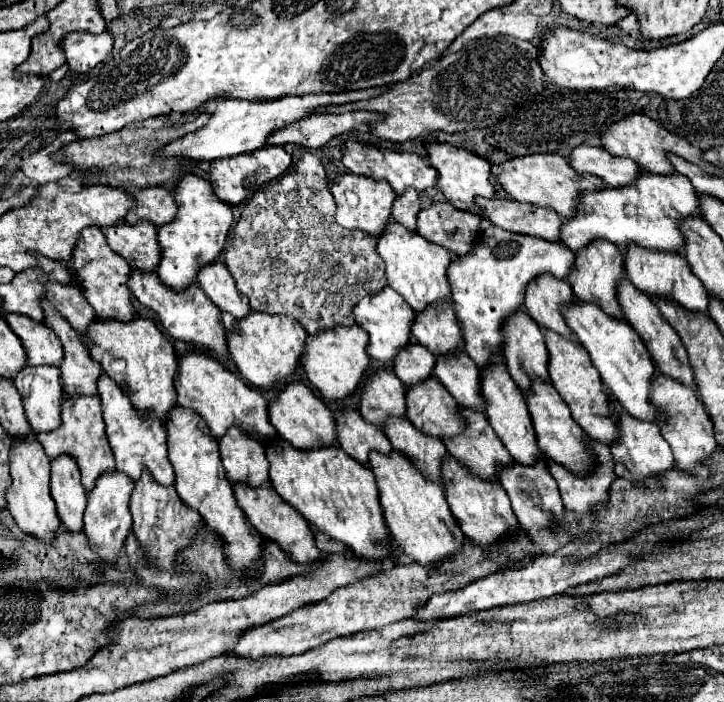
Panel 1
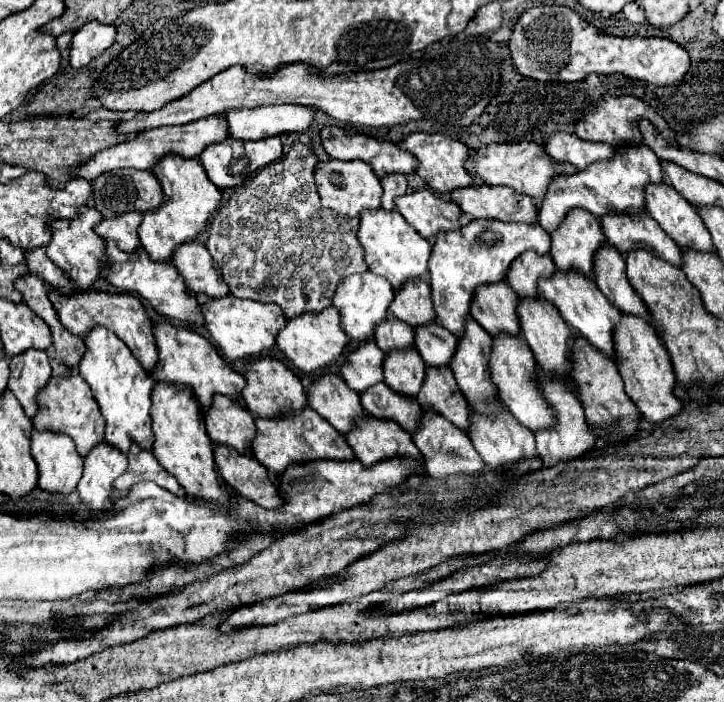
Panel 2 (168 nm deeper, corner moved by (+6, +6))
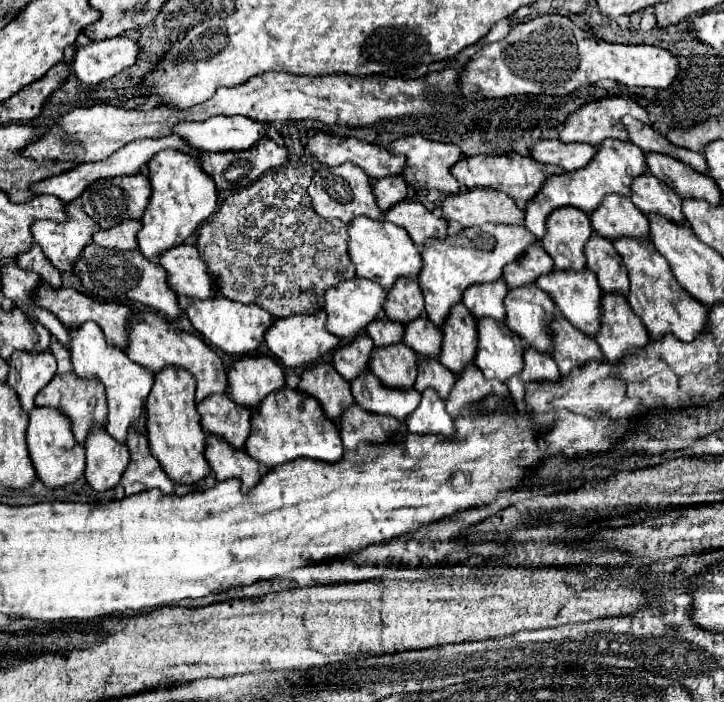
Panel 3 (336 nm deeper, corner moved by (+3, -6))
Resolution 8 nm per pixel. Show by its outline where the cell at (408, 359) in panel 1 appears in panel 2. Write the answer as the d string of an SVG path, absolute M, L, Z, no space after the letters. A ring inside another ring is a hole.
M387 318L383 324L379 324L379 328L375 328L375 342L383 352L389 352L393 348L413 348L413 328L401 320Z

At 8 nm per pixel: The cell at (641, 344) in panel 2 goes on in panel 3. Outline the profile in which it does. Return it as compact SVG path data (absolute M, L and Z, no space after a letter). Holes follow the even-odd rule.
M604 294L602 308L602 332L598 332L596 342L610 364L624 360L630 348L644 348L650 342L646 326L634 316L624 296Z

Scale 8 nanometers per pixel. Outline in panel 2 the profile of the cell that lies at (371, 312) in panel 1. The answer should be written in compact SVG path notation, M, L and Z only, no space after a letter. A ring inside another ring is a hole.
M371 270L343 278L337 284L335 296L333 296L333 306L339 310L339 316L341 316L341 328L347 332L349 338L355 338L359 342L373 338L375 324L379 324L385 318L385 312L387 312L393 296L395 296L395 292L391 288L391 284L387 284L387 280L383 280L383 276L377 276Z

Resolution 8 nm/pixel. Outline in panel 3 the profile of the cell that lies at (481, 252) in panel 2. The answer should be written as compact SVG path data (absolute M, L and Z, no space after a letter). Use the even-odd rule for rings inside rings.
M482 224L464 228L456 236L448 236L444 240L428 240L422 248L424 268L418 276L426 300L428 318L440 328L446 322L452 306L462 302L462 294L466 288L500 280L504 266L518 260L522 252L526 252L526 248L536 242L538 238L524 226L506 224Z

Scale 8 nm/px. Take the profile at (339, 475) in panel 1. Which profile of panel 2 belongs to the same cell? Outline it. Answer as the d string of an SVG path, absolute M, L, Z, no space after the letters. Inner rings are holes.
M305 406L299 414L283 414L275 418L257 418L257 434L251 444L253 456L275 476L279 476L289 464L303 460L353 460L353 450L345 436L337 432L315 410Z

